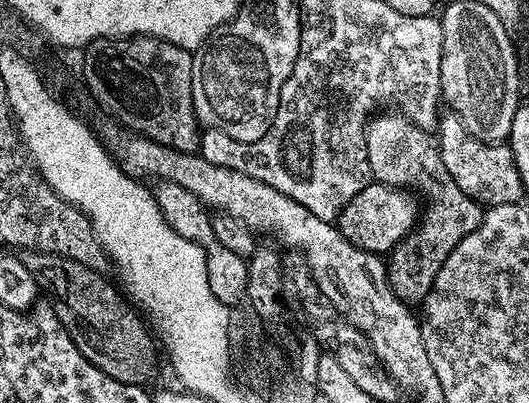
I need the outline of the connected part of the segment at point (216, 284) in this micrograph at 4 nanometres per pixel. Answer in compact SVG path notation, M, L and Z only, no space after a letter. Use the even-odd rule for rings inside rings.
M170 182L160 185L155 197L164 218L175 228L177 234L203 248L207 260L208 284L215 298L224 306L230 308L235 308L235 305L240 301L243 302L246 297L246 284L249 276L248 261L224 247L215 238L212 215L208 207L205 207L197 196L192 195L185 188L180 188L177 184L171 184Z

